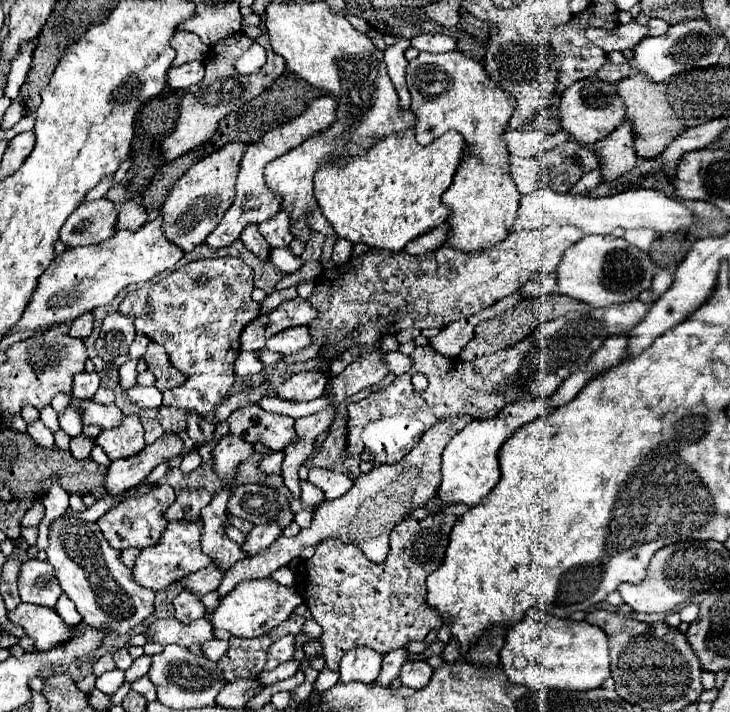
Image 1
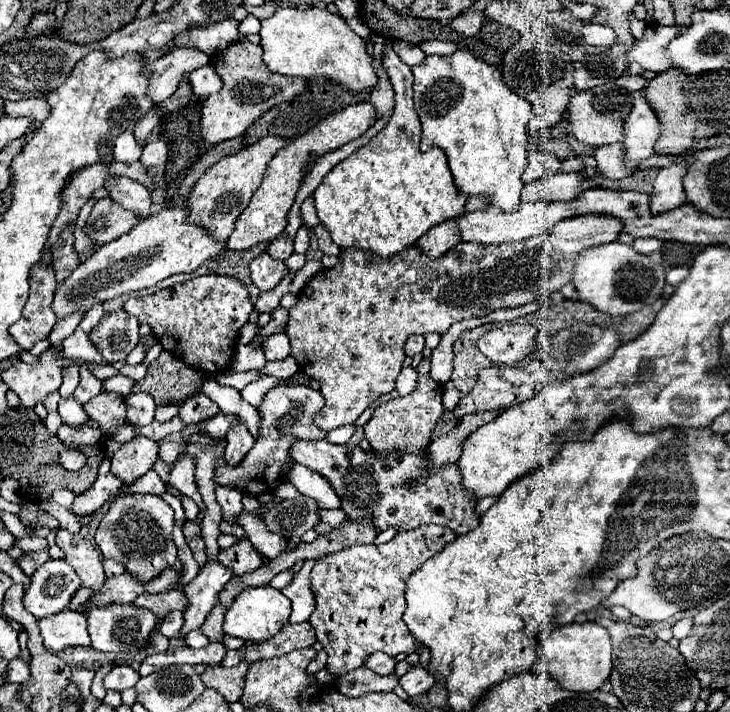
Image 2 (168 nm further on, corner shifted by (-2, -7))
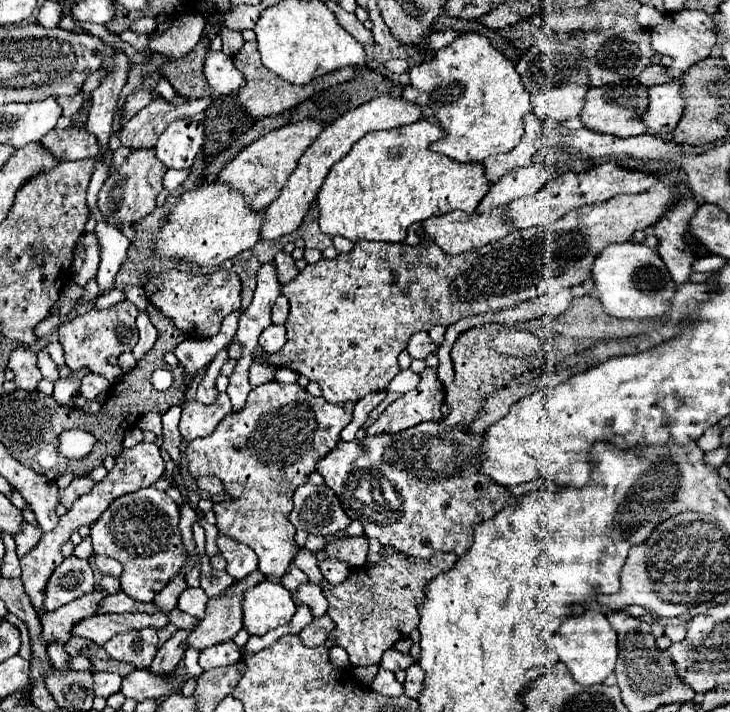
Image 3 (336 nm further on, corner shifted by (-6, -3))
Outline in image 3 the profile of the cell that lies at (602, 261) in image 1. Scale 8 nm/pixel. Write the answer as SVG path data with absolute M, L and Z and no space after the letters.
M616 243L600 253L592 267L592 277L596 283L598 299L604 311L616 319L656 319L668 313L676 283L672 281L664 261L656 249L644 243Z

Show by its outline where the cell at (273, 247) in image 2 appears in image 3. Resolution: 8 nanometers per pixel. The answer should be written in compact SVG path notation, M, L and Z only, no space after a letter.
M280 251L276 255L276 259L274 259L274 265L276 265L276 277L278 277L280 283L288 283L288 281L292 281L298 275L298 269L294 265L294 259L288 253L282 253Z

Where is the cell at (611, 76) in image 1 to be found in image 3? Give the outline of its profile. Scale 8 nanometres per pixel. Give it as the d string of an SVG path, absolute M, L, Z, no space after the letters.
M650 65L640 75L640 83L644 83L646 87L660 85L660 83L666 83L670 79L672 79L672 71L668 67L664 67L664 65Z

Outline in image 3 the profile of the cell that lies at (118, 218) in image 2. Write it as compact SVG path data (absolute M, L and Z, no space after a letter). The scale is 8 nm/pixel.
M154 147L132 149L130 155L126 157L126 163L122 167L118 167L114 173L110 173L104 187L100 189L98 207L104 213L106 221L110 225L118 227L122 223L140 221L148 213L152 213L156 209L156 197L162 191L162 177L166 171L168 169L164 167L164 163L160 163L160 159L156 159Z

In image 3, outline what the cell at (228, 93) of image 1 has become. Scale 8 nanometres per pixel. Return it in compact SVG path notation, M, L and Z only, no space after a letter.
M250 41L250 43L244 43L244 47L234 55L234 63L236 63L236 69L244 73L246 77L246 85L240 89L240 105L246 113L250 113L254 119L260 119L260 117L268 117L268 115L278 115L302 101L306 101L308 97L312 97L314 93L322 91L322 89L328 89L336 83L346 83L350 79L356 77L356 67L344 67L344 69L338 69L334 73L328 73L324 77L318 77L306 85L294 85L282 77L278 77L276 73L268 71L262 63L260 63L260 53L256 49L256 41Z

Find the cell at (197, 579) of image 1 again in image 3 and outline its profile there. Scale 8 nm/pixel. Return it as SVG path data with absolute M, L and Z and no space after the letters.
M122 591L116 595L106 595L100 605L98 605L98 613L136 613L136 611L146 611L152 613L156 611L154 603L136 603L134 599L128 599Z

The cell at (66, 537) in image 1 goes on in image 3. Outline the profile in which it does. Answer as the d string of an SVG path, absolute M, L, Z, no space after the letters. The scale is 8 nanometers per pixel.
M152 627L144 631L130 631L128 635L112 637L104 649L116 661L132 663L136 669L148 669L158 651L158 635Z

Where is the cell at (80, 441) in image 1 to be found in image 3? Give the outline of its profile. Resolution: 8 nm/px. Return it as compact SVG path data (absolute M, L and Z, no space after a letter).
M130 301L118 303L118 307L112 309L90 309L84 315L78 315L74 319L64 321L58 327L58 341L64 347L64 359L66 365L72 372L79 372L81 369L88 369L92 373L104 375L108 369L108 357L118 357L126 351L132 351L138 343L138 329L136 329L136 305Z

